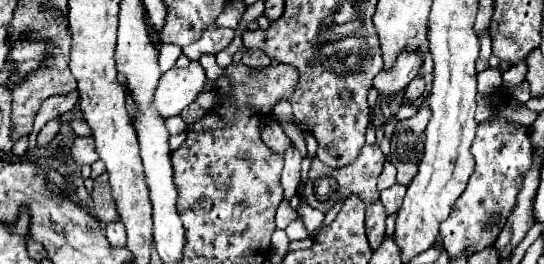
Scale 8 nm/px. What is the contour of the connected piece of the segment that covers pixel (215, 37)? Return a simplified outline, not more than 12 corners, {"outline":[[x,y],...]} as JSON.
{"outline":[[209,26],[183,48],[189,60],[217,54],[235,38],[235,30]]}

